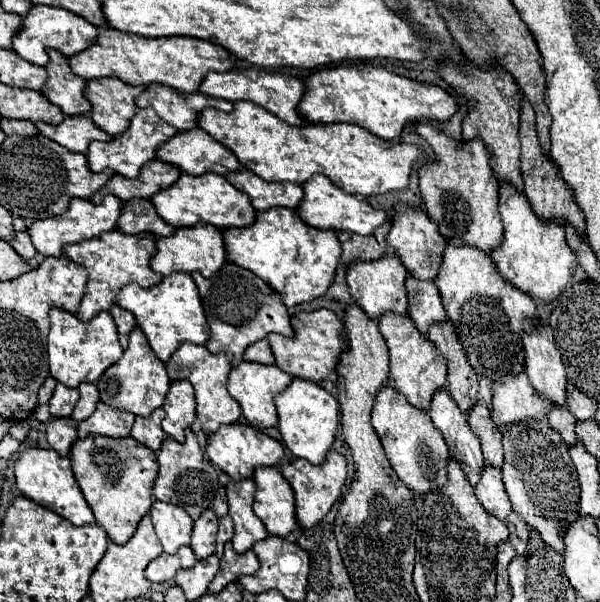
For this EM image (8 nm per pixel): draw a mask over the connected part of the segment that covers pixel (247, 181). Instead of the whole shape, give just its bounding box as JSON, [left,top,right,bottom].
[227,170,303,212]

